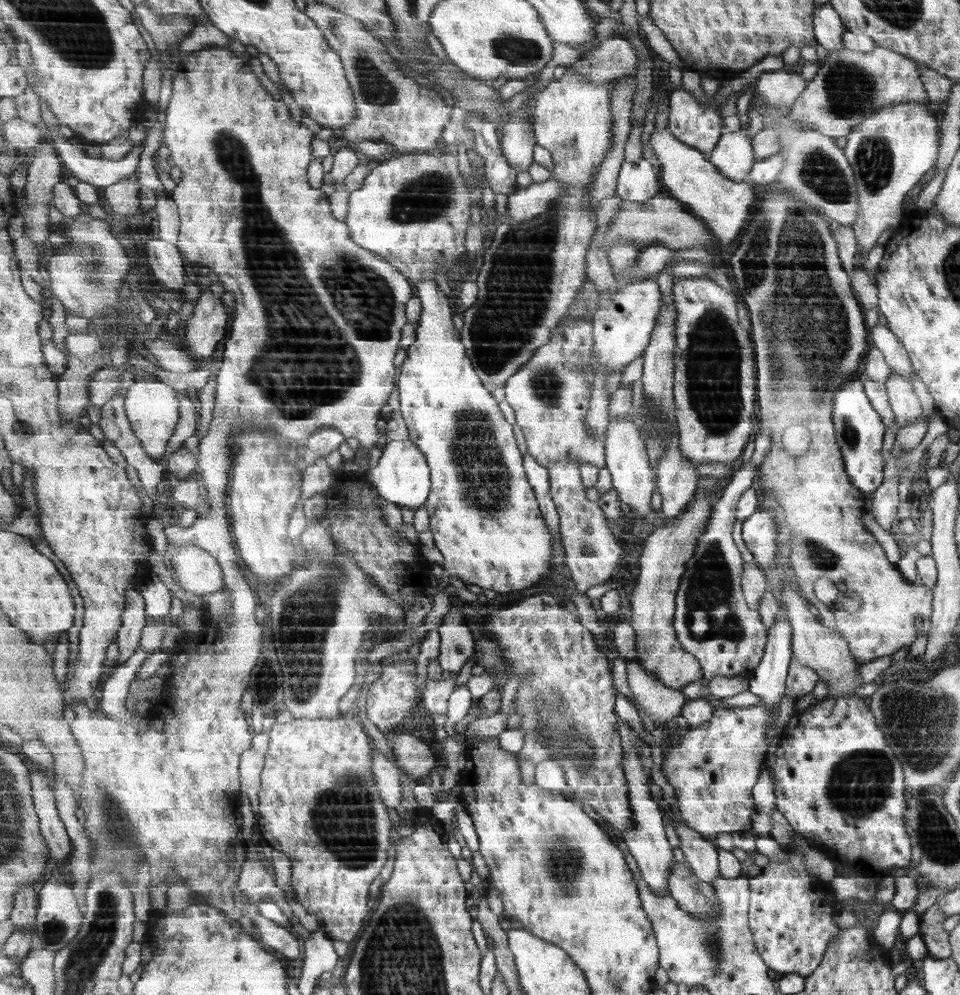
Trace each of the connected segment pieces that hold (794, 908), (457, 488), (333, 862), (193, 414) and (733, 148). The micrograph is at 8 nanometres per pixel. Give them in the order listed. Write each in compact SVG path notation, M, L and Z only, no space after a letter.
M788 851L785 862L768 858L767 866L749 878L749 931L766 968L803 978L814 972L827 945L839 932L833 922L836 903L829 884L808 875L800 854Z
M420 280L415 284L416 294L422 300L423 312L420 324L416 327L417 340L414 345L407 349L407 357L400 369L399 375L399 399L400 410L406 420L410 431L410 440L418 446L425 454L432 473L432 489L430 498L424 505L429 513L430 525L435 546L443 554L441 567L444 569L441 581L448 582L450 576L459 578L465 584L474 584L483 589L493 590L501 594L509 594L513 590L525 590L535 586L537 582L551 572L553 560L553 533L547 528L544 516L535 496L534 488L527 479L526 470L523 466L523 454L519 449L518 441L513 434L513 425L509 424L499 408L497 400L493 398L491 391L483 384L481 377L475 370L474 363L466 353L466 345L462 341L459 329L453 325L453 308L450 303L450 296L443 294L441 288L437 287L434 280Z
M354 714L344 715L337 719L292 719L288 723L274 723L269 733L270 742L267 751L266 763L262 772L262 789L259 792L260 808L258 810L259 819L257 826L260 834L274 850L285 852L293 860L293 890L296 901L299 902L309 914L313 914L319 922L319 928L323 930L331 940L338 940L345 943L357 940L357 934L365 926L365 920L369 916L369 888L373 880L381 876L381 870L385 868L387 854L391 848L391 818L389 810L383 802L383 797L378 789L376 774L373 772L372 739L365 731L365 721L358 719Z
M180 392L180 419L178 422L178 428L175 429L175 434L170 441L170 447L167 451L167 455L164 458L164 462L169 461L169 457L173 455L173 452L177 452L179 448L183 447L183 442L190 436L197 434L197 421L200 419L200 413L197 404L197 400L186 397L186 392Z
M745 130L724 131L719 142L709 153L708 161L725 178L738 183L749 183L748 172L753 166L754 156L750 140Z

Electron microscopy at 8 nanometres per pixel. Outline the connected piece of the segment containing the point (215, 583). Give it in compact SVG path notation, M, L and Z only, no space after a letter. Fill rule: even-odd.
M188 544L178 548L171 559L177 581L183 590L204 596L223 591L223 570L219 561L207 549Z

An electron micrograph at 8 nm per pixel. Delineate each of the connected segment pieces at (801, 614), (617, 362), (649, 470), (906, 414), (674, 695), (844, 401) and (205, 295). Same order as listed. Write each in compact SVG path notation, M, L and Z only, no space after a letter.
M785 578L781 580L783 584L780 599L786 608L786 615L791 627L791 652L795 660L803 666L808 666L815 671L818 680L824 682L828 688L828 694L837 694L839 697L853 695L854 690L859 688L862 682L856 675L856 670L860 665L854 656L849 652L847 643L841 638L839 632L824 627L814 615L814 612L797 593L791 591Z
M655 278L636 280L621 286L611 304L596 310L591 320L595 335L594 358L602 364L602 371L607 374L622 372L623 367L643 354L657 326L663 297Z
M630 416L623 421L610 422L603 442L607 449L606 468L611 472L614 490L619 494L621 502L624 503L631 516L643 518L651 514L653 511L650 506L651 498L653 498L653 492L658 490L658 481L639 425L634 420L630 420Z
M891 372L883 385L886 388L888 403L897 428L915 423L922 412L921 404L913 393L911 383Z
M638 660L627 662L627 681L637 706L640 707L655 726L672 721L682 715L682 708L689 700L681 690L669 688L660 678L650 673Z
M861 376L853 377L835 392L831 392L831 409L834 440L837 442L841 460L845 464L845 473L851 484L868 499L882 481L884 459L880 452L885 425L863 392Z
M207 288L201 291L192 310L192 318L186 322L182 346L201 363L211 359L217 344L225 338L229 326L229 313L225 310L222 296L217 297Z

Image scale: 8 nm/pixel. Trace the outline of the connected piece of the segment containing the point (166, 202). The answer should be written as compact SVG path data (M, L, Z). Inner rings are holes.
M164 189L155 192L157 197L154 210L158 214L160 240L176 245L180 238L182 223L177 203L167 195Z

